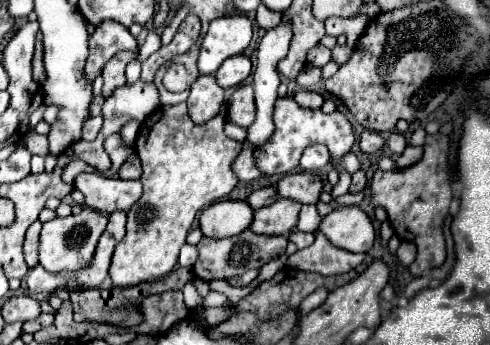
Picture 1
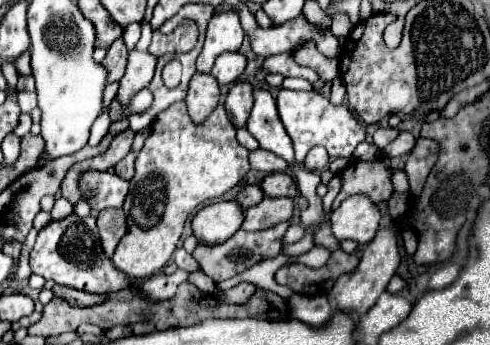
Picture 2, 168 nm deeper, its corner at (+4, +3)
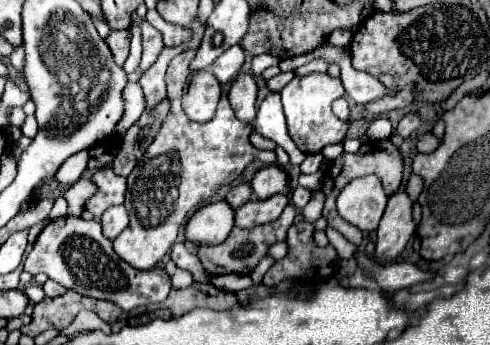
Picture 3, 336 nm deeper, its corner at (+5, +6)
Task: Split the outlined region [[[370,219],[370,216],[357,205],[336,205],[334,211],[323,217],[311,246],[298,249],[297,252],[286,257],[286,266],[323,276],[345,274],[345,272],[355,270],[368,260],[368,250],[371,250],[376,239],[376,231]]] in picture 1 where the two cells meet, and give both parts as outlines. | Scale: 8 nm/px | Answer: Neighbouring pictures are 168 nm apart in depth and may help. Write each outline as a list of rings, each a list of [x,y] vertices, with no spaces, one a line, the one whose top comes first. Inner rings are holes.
[[[336,205],[335,210],[323,217],[319,231],[324,233],[332,244],[338,248],[347,249],[348,252],[368,253],[376,239],[376,231],[370,216],[357,205]]]
[[[321,231],[315,232],[315,240],[306,249],[285,258],[286,266],[301,271],[315,272],[323,276],[345,274],[355,270],[368,260],[367,253],[348,252],[347,249],[338,248],[328,240]]]

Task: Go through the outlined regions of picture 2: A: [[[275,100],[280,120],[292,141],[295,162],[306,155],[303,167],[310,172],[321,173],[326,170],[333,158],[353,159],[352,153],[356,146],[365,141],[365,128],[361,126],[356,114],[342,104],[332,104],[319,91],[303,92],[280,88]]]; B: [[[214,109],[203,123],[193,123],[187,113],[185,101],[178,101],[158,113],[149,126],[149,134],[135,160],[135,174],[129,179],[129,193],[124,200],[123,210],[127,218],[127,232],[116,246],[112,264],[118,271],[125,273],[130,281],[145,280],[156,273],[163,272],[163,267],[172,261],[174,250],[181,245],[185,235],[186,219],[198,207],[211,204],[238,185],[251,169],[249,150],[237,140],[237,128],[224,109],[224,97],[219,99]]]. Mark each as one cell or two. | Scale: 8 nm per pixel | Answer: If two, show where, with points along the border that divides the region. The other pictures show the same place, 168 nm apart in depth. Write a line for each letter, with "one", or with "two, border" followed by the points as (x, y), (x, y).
A: two, border (305, 154), (313, 146), (320, 145), (331, 159)
B: one

